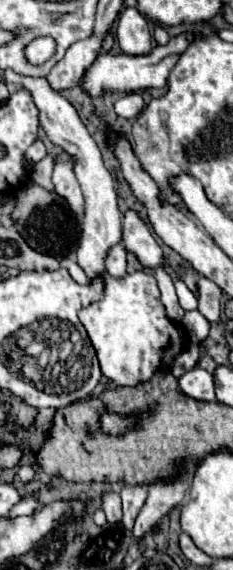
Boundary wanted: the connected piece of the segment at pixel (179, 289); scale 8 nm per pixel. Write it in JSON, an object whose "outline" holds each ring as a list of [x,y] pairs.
{"outline":[[[164,266],[164,270],[170,274],[174,282],[178,300],[184,311],[191,311],[197,309],[198,301],[197,297],[187,288],[185,283],[179,278],[172,266]]]}

